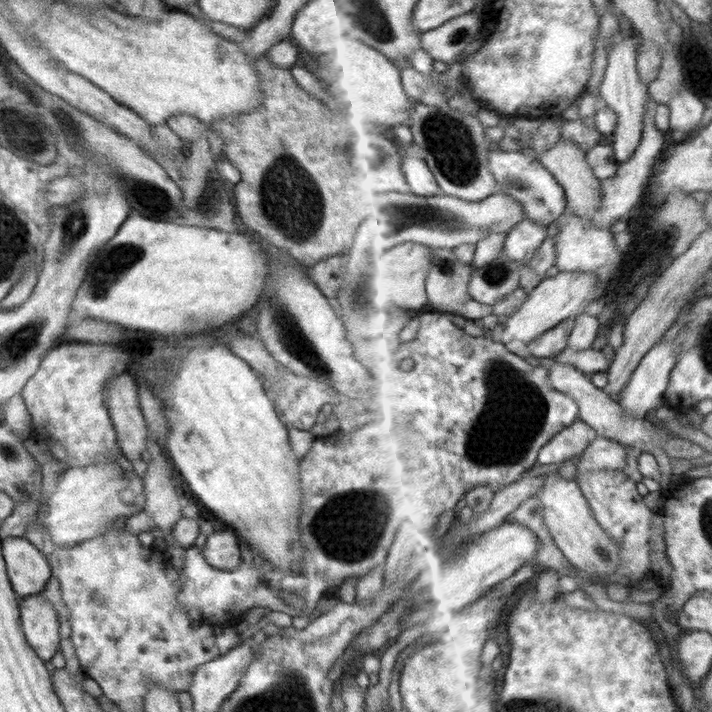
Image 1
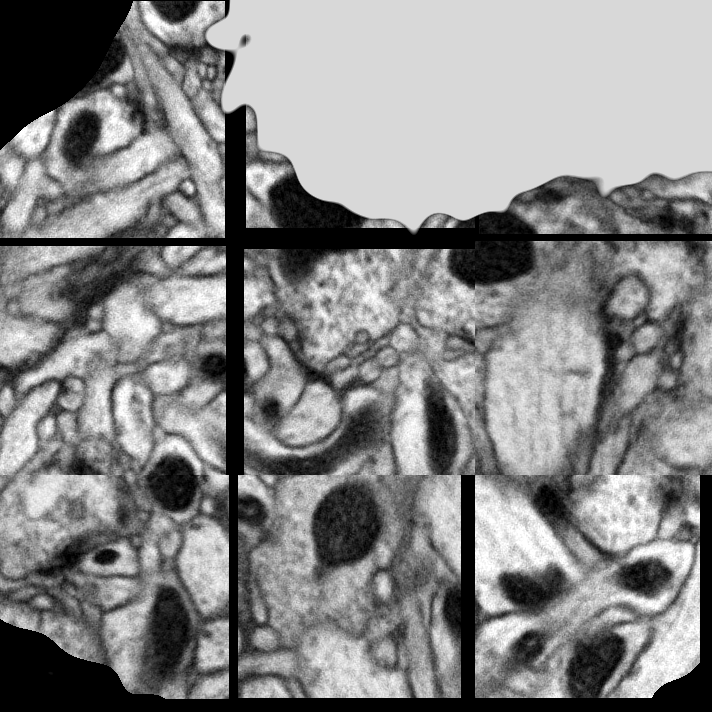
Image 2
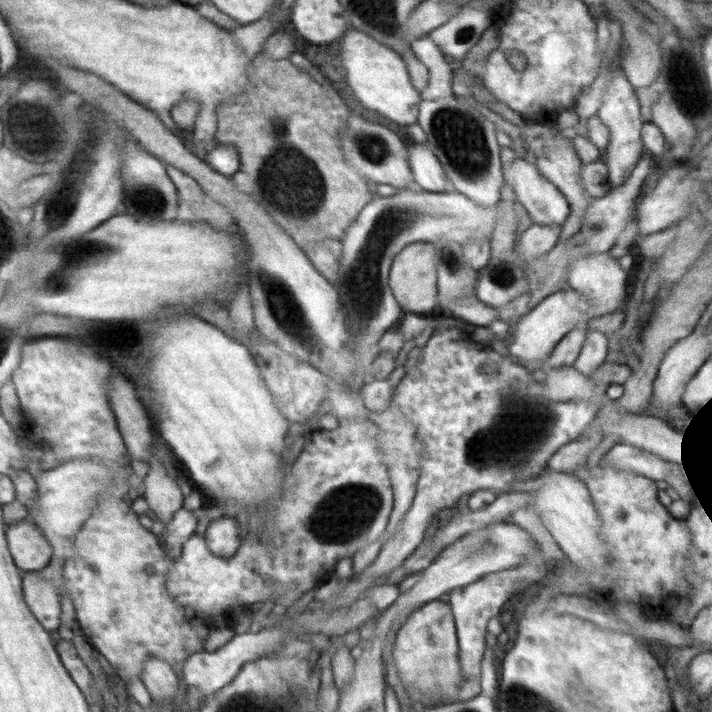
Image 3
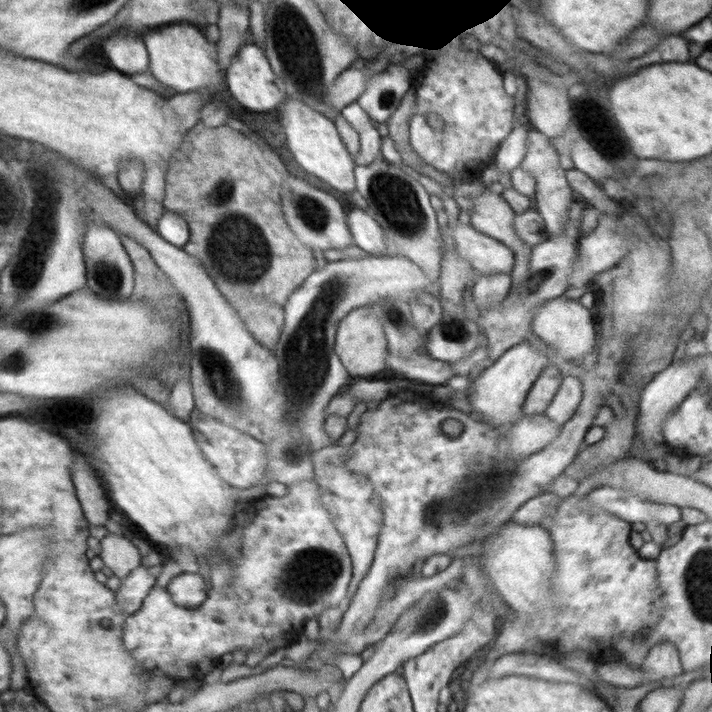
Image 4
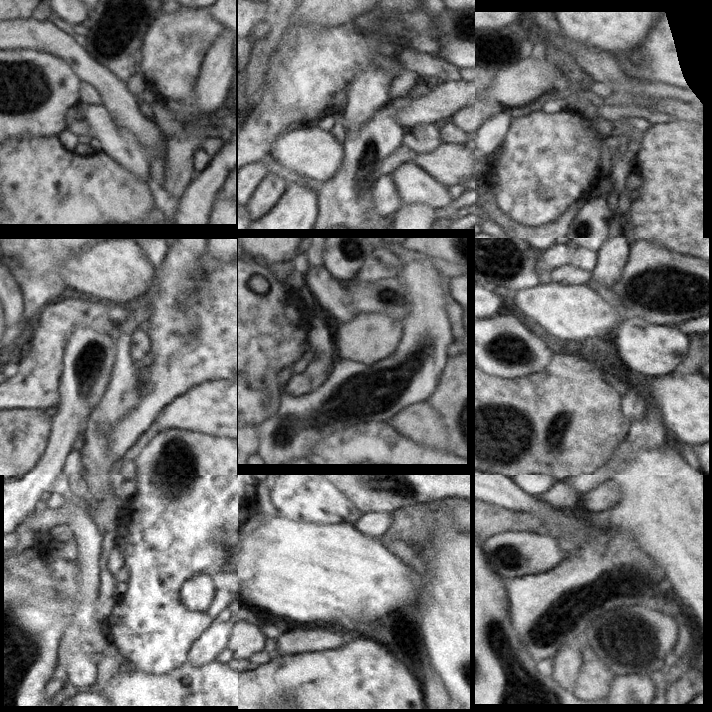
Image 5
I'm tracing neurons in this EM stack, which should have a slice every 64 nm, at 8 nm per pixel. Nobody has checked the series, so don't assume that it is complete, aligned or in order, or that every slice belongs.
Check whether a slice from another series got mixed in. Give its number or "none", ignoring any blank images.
none

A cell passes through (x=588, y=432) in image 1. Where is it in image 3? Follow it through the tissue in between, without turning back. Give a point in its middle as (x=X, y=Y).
(x=568, y=457)

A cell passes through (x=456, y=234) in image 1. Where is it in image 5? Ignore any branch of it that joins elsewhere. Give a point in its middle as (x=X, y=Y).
(x=355, y=393)

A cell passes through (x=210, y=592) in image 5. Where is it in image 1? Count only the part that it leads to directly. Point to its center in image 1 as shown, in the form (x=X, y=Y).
(x=222, y=552)

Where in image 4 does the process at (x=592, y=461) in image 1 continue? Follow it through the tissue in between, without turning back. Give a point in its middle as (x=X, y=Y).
(x=634, y=507)

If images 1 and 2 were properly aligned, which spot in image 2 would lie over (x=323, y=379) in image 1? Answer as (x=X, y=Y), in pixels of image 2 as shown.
(x=434, y=379)

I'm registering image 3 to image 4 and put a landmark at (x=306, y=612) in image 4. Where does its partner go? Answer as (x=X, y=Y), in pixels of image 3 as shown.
(x=340, y=549)

